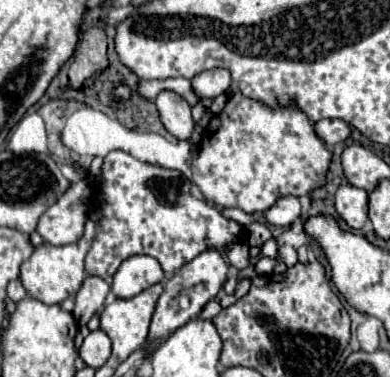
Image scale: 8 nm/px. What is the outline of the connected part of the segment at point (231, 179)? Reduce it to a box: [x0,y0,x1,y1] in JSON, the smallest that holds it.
[191,89,333,213]

